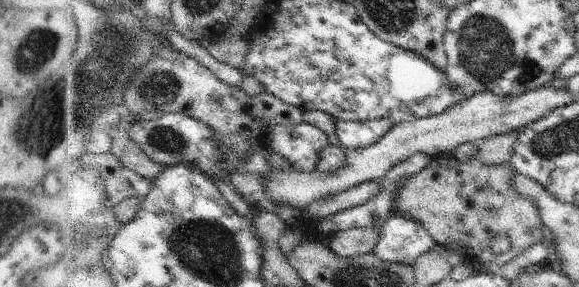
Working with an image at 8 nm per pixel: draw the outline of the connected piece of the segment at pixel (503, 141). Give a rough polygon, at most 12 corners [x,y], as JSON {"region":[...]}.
{"region":[[519,131],[479,138],[477,158],[485,166],[508,163]]}

